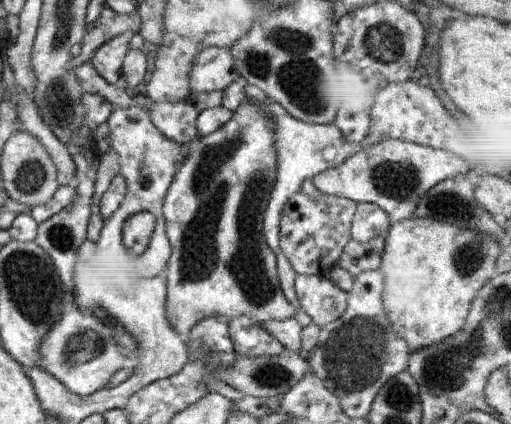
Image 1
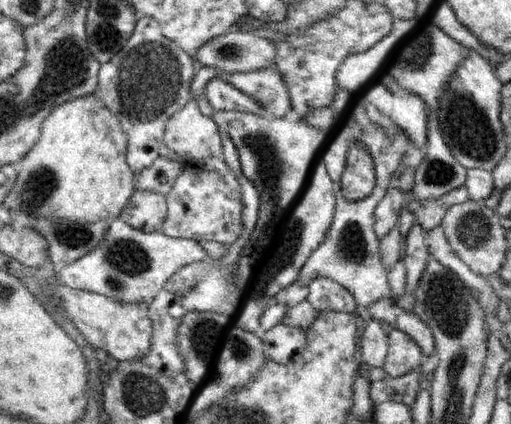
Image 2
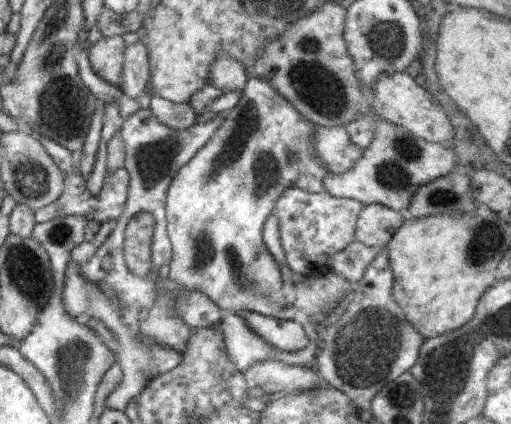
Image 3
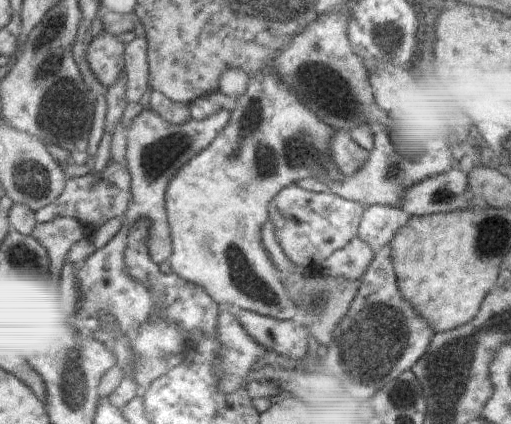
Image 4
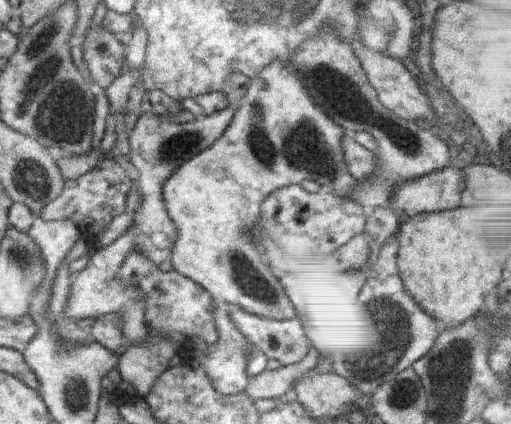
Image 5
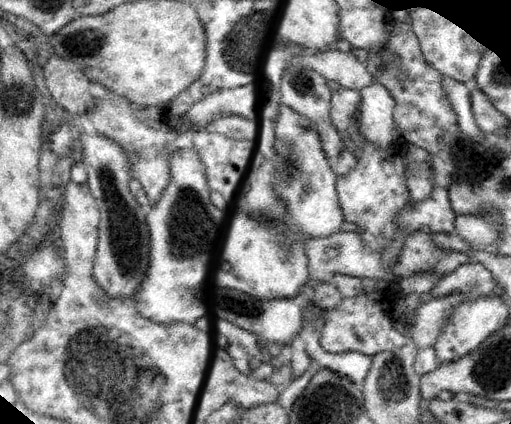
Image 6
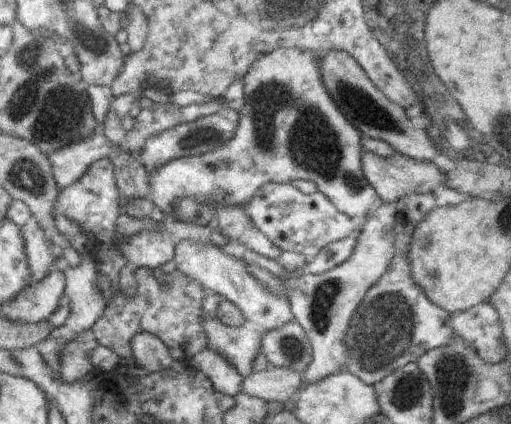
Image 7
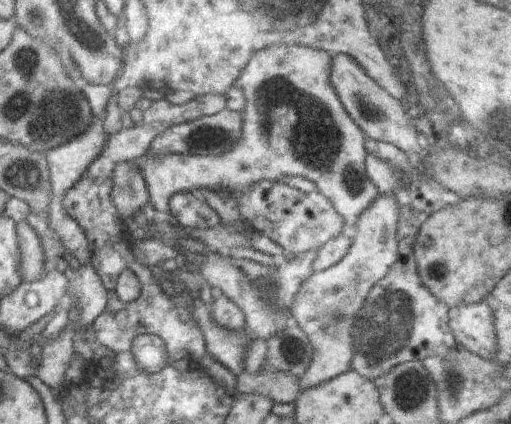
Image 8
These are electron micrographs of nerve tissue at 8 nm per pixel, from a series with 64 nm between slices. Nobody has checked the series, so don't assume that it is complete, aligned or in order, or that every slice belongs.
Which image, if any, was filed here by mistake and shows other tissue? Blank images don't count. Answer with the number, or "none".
none

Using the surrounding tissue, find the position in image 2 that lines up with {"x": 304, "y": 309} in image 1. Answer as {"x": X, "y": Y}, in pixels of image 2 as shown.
{"x": 209, "y": 121}

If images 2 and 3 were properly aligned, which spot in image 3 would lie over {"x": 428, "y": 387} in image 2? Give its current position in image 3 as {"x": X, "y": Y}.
{"x": 86, "y": 25}

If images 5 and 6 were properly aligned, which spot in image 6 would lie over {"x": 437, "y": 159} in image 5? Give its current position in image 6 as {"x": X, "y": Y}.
{"x": 93, "y": 137}

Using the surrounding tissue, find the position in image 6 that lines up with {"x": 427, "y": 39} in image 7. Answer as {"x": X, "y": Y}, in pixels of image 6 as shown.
{"x": 22, "y": 234}

